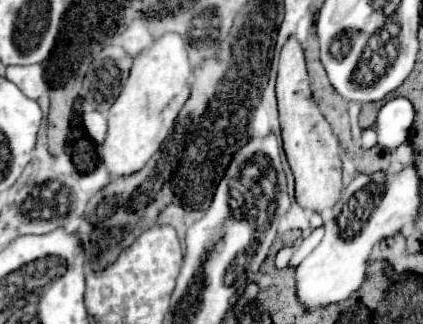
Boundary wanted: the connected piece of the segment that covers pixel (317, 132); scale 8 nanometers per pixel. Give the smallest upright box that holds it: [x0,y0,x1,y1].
[276,36,342,212]

